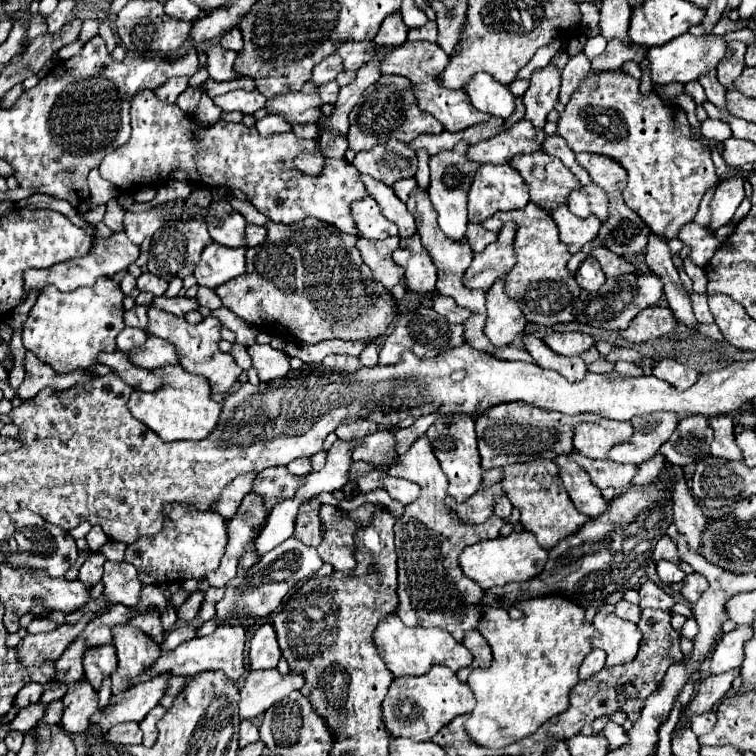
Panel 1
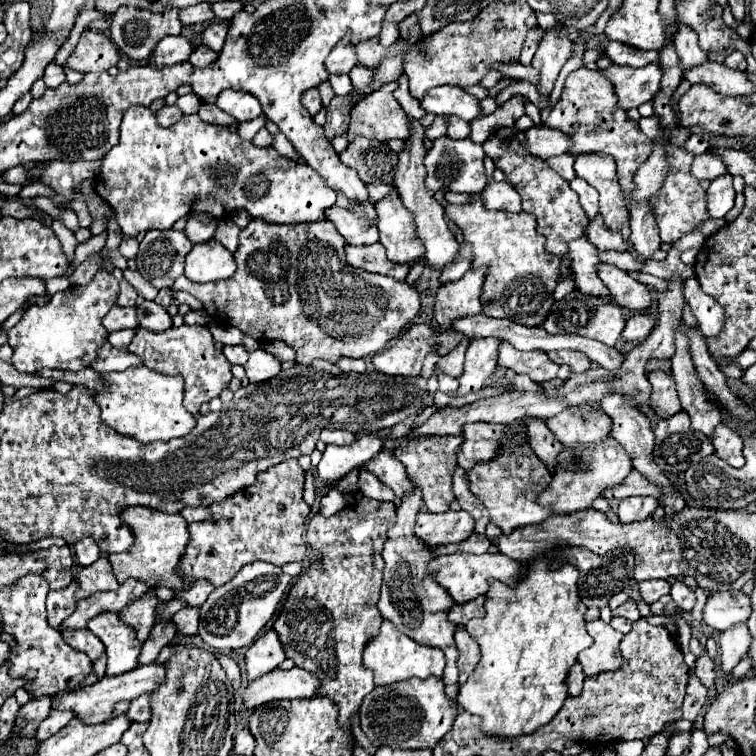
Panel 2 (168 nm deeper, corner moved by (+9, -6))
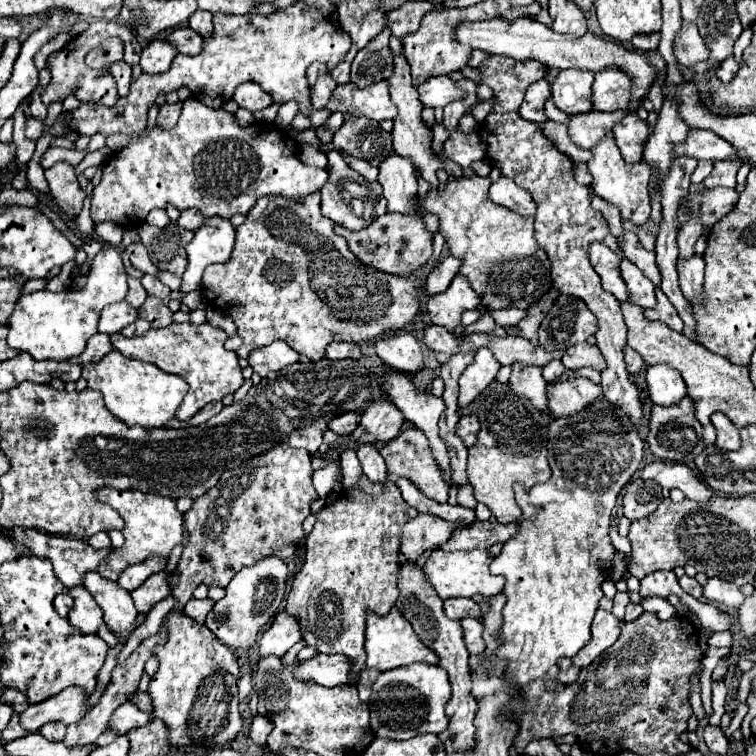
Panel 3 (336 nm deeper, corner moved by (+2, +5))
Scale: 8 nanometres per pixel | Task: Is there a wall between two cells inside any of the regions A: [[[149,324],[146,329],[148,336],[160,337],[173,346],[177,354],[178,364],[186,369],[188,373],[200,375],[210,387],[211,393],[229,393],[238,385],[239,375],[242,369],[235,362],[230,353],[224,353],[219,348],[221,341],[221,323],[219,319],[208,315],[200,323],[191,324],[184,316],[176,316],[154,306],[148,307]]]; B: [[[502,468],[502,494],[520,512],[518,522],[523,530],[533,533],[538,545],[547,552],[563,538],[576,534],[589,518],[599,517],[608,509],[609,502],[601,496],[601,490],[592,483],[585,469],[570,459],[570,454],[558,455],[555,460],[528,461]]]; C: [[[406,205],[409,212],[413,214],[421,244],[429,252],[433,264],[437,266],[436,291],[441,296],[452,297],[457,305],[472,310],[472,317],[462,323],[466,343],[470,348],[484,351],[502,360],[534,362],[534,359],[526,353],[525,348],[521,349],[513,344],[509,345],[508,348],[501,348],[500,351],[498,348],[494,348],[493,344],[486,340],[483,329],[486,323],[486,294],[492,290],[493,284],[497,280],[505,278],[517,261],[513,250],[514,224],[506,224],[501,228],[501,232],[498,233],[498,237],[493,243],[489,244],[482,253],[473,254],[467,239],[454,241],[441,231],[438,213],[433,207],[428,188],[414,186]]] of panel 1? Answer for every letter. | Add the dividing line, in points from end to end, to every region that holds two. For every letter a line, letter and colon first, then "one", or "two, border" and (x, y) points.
A: one
B: two, border (554, 460), (560, 483), (568, 497), (574, 506), (588, 518)
C: two, border (474, 254), (462, 274), (462, 284), (466, 288), (478, 289), (486, 293)

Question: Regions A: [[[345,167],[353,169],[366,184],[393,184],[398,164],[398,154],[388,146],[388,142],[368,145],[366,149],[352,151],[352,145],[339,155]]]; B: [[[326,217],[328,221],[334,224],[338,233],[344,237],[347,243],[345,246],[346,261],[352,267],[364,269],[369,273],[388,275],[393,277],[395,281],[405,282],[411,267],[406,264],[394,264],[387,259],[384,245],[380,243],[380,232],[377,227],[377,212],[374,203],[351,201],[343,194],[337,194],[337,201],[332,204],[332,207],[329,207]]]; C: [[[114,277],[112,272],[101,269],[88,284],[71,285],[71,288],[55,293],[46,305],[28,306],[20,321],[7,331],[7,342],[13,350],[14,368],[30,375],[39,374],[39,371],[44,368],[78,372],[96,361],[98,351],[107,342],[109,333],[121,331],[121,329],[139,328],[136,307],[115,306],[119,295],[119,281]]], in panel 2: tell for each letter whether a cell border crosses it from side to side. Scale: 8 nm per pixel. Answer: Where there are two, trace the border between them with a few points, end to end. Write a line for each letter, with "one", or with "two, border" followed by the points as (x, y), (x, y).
A: one
B: two, border (379, 242), (372, 244), (347, 244)
C: two, border (114, 306), (101, 319), (101, 323), (109, 332)

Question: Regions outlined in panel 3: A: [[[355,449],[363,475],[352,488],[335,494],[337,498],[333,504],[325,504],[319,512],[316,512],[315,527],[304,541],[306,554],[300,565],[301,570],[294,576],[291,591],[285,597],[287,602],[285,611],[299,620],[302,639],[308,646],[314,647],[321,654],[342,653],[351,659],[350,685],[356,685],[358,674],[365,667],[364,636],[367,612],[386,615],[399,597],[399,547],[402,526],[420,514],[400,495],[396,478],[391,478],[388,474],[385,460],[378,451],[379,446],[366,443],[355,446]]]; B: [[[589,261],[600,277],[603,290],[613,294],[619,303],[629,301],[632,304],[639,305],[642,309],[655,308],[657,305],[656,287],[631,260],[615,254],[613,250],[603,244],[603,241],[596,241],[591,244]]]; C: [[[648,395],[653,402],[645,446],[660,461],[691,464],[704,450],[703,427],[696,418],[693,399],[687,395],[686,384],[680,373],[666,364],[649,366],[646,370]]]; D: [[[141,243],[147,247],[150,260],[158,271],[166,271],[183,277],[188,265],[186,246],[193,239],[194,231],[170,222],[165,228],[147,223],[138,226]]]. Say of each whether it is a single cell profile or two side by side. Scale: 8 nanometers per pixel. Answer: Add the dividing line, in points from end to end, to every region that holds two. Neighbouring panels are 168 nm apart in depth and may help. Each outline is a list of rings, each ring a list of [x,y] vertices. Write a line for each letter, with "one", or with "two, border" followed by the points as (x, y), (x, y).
A: two, border (363, 475), (375, 482), (390, 478)
B: two, border (622, 257), (619, 270), (627, 288), (628, 300)
C: two, border (686, 395), (669, 405), (654, 405)
D: one

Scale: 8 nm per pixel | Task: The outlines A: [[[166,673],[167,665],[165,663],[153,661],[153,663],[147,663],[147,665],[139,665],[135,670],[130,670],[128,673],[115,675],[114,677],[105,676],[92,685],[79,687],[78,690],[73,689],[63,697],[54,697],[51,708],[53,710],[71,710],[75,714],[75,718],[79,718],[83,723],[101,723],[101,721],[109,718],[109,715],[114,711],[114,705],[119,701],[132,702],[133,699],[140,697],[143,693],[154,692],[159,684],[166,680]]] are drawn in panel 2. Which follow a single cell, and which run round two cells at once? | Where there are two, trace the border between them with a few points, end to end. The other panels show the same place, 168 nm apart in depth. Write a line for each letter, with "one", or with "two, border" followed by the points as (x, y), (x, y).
A: one

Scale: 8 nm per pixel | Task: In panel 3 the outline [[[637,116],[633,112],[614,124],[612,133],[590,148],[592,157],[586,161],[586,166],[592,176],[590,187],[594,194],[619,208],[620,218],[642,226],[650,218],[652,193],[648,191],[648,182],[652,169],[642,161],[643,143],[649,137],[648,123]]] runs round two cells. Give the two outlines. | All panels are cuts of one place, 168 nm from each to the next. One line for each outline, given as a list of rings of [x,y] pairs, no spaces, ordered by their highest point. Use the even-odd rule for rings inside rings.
[[[634,112],[614,124],[612,135],[614,135],[617,146],[622,152],[623,159],[628,163],[642,161],[644,142],[649,137],[647,121],[641,120]]]
[[[606,135],[595,146],[590,148],[592,157],[586,161],[592,176],[590,187],[599,198],[604,198],[611,206],[619,208],[620,218],[629,220],[633,224],[642,226],[650,218],[651,206],[648,182],[652,169],[643,161],[628,163],[623,159],[614,135]]]

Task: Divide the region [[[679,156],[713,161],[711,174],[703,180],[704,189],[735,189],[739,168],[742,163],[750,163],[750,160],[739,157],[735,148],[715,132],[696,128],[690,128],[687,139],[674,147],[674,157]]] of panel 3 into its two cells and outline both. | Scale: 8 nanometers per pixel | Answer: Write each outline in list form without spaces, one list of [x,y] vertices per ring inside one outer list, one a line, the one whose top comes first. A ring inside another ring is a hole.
[[[690,128],[687,139],[674,147],[674,157],[679,156],[689,156],[697,161],[741,160],[741,163],[750,163],[750,160],[739,157],[735,148],[715,132],[696,128]]]
[[[720,160],[713,162],[713,170],[703,180],[704,189],[727,188],[735,189],[736,174],[742,166],[741,160]]]

